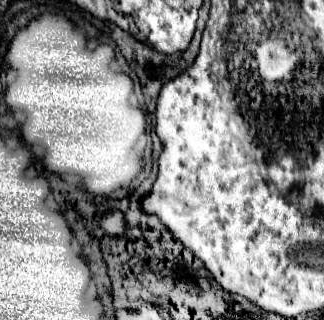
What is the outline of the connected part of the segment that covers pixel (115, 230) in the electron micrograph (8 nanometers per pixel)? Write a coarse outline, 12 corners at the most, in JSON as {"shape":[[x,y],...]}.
{"shape":[[112,212],[102,220],[102,230],[112,236],[124,232],[120,212]]}

